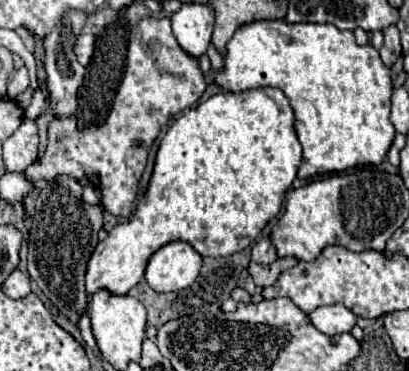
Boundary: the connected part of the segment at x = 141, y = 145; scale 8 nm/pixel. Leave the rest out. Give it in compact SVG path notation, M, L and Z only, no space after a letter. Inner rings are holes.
M146 16L132 26L124 78L112 102L108 120L102 126L76 130L74 118L54 118L50 124L46 154L26 170L26 176L38 180L50 180L56 174L68 174L78 180L82 176L100 176L104 208L114 216L130 216L150 146L158 138L162 126L184 108L194 106L204 90L206 80L200 62L180 48L172 34L170 18ZM168 70L180 72L174 74Z

